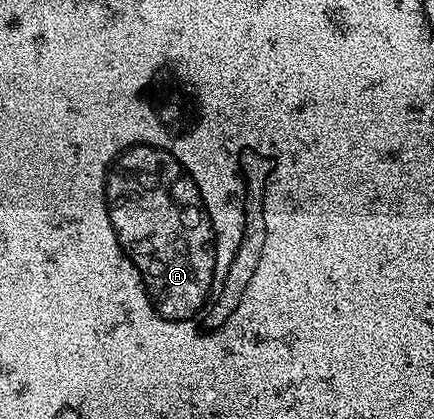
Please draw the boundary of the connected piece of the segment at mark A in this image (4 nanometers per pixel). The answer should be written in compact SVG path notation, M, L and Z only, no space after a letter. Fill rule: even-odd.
M135 144L132 155L134 155L134 176L138 181L124 181L122 197L111 195L106 206L118 244L125 250L126 257L136 266L136 270L140 270L154 309L164 319L174 324L194 324L194 320L198 320L198 316L202 316L202 312L210 308L210 300L214 300L214 284L218 284L218 224L214 224L214 212L210 212L210 204L206 204L206 196L202 196L202 184L198 184L198 176L194 176L194 168L190 168L190 160L182 160L178 152L168 154L163 148L154 148L151 144Z

